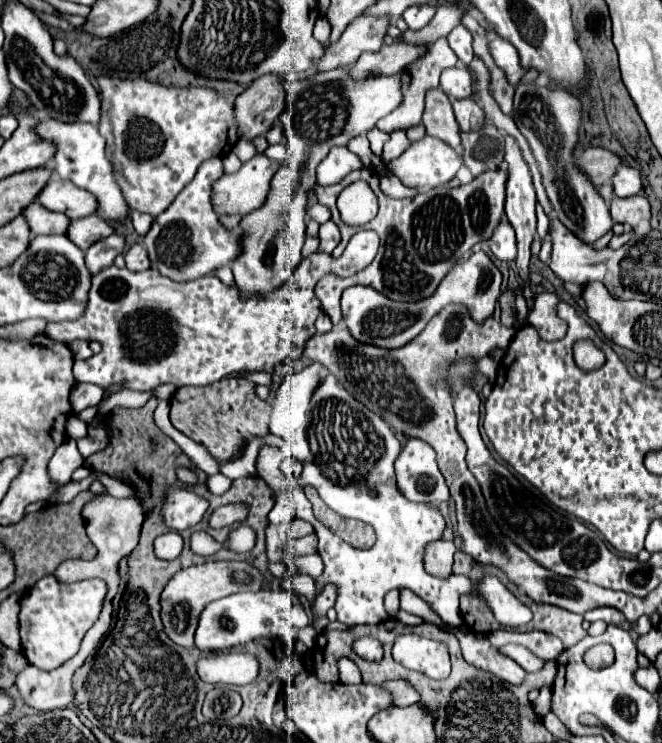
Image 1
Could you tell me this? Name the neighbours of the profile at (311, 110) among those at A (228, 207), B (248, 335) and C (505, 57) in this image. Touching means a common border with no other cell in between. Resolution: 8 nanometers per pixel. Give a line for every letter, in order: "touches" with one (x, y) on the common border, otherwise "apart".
A: touches (267, 194)
B: touches (270, 291)
C: apart

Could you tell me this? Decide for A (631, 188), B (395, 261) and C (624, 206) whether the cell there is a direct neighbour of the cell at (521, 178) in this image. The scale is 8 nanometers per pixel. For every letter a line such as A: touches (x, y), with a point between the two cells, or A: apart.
A: apart
B: touches (505, 190)
C: apart

